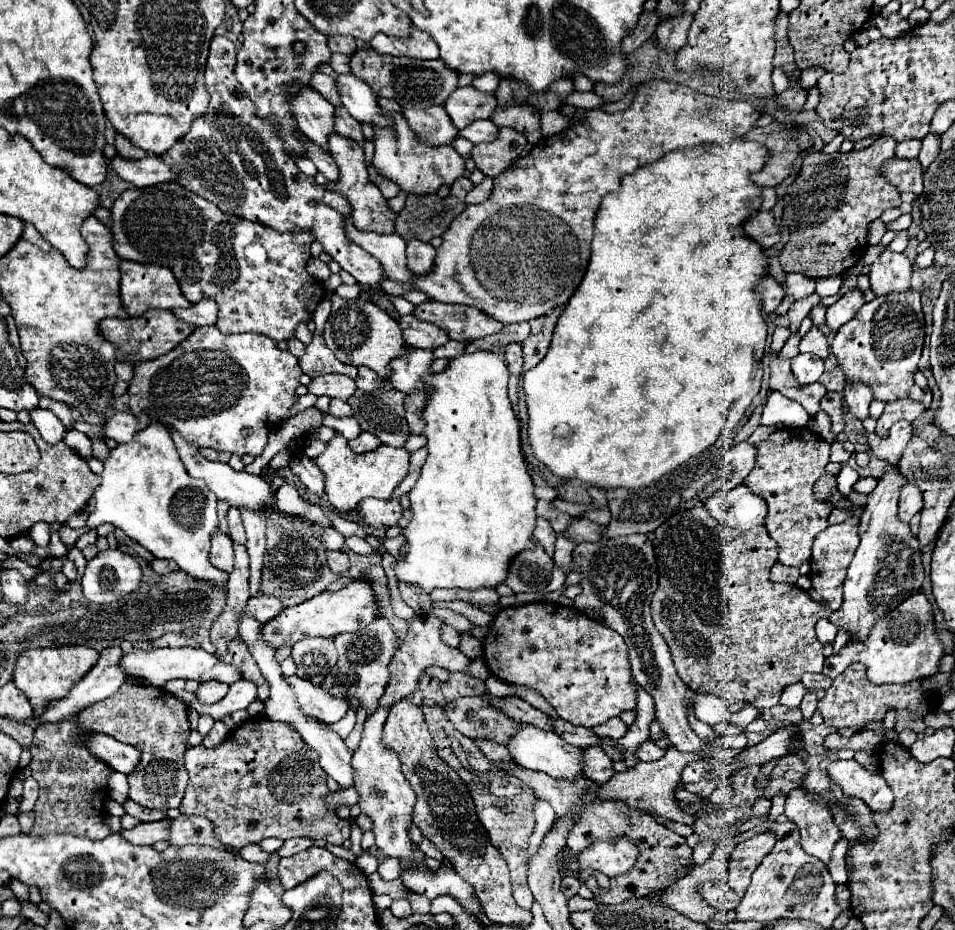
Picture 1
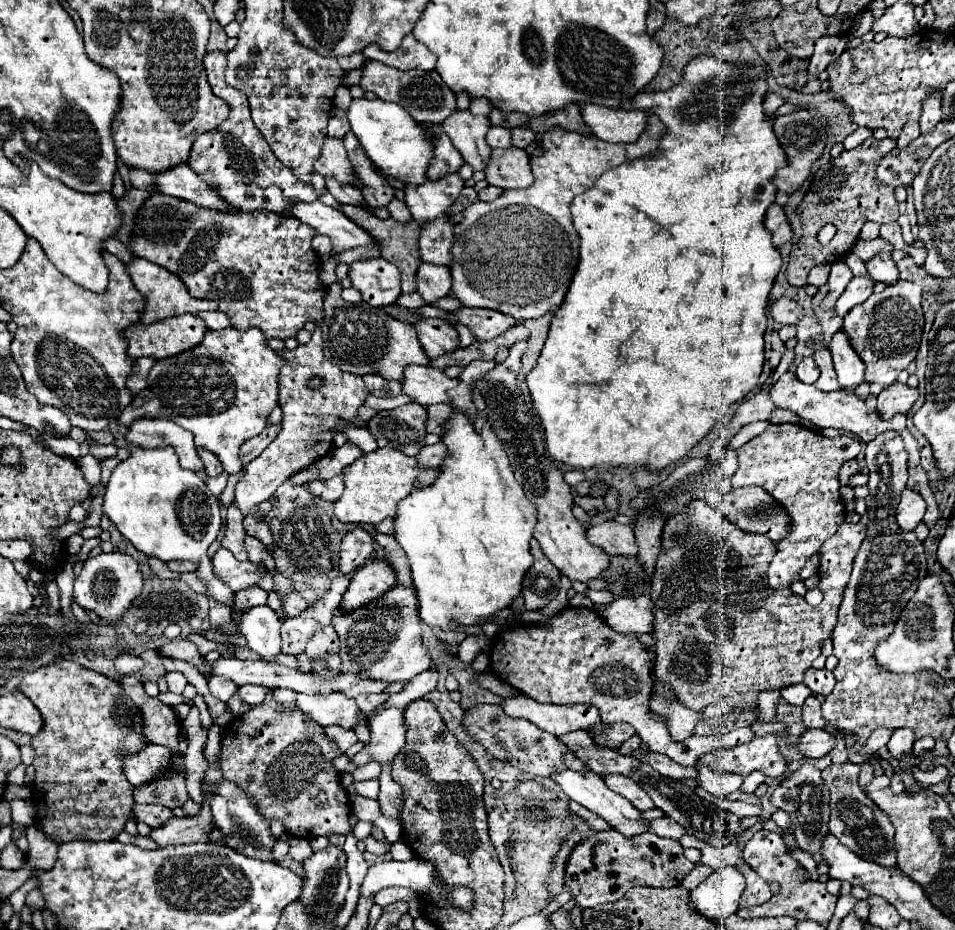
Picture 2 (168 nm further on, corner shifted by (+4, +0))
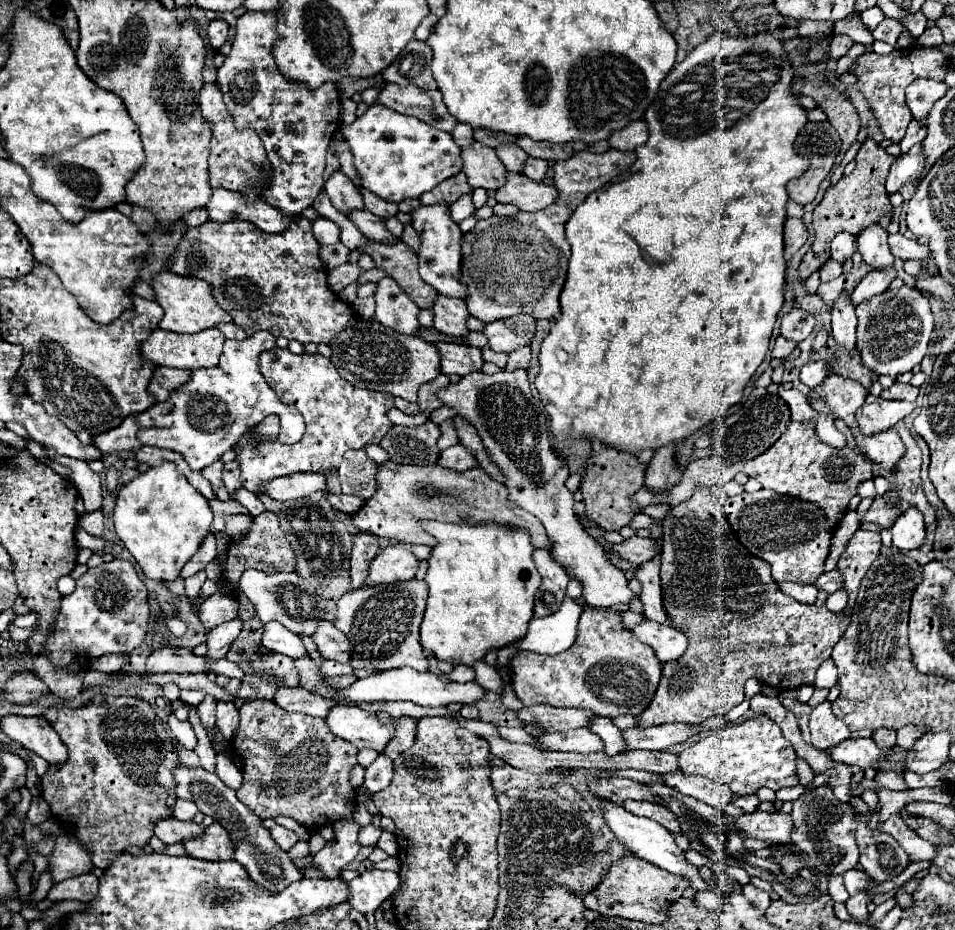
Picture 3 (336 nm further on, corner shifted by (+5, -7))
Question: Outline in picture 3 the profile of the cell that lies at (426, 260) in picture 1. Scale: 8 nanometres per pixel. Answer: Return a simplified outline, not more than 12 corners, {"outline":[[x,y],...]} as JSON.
{"outline":[[437,296],[435,328],[463,338],[469,312],[463,300]]}

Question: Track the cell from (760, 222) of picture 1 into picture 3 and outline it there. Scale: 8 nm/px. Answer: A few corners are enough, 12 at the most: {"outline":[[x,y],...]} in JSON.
{"outline":[[801,218],[785,222],[785,254],[793,256],[809,238]]}

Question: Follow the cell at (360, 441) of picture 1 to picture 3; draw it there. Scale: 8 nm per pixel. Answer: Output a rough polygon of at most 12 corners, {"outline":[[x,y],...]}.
{"outline":[[289,474],[263,494],[287,502],[327,490],[323,474]]}

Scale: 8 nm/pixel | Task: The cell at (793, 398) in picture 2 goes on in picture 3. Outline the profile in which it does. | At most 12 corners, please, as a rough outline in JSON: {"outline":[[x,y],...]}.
{"outline":[[867,396],[857,414],[865,436],[893,428],[915,402]]}

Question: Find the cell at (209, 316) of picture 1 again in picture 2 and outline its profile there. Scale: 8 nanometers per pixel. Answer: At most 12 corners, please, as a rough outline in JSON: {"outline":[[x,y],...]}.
{"outline":[[204,311],[208,329],[230,327],[230,319],[222,311]]}

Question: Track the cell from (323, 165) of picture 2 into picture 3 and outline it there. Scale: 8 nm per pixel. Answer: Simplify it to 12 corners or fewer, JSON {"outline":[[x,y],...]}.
{"outline":[[343,172],[325,182],[333,208],[341,214],[365,210],[359,188]]}

